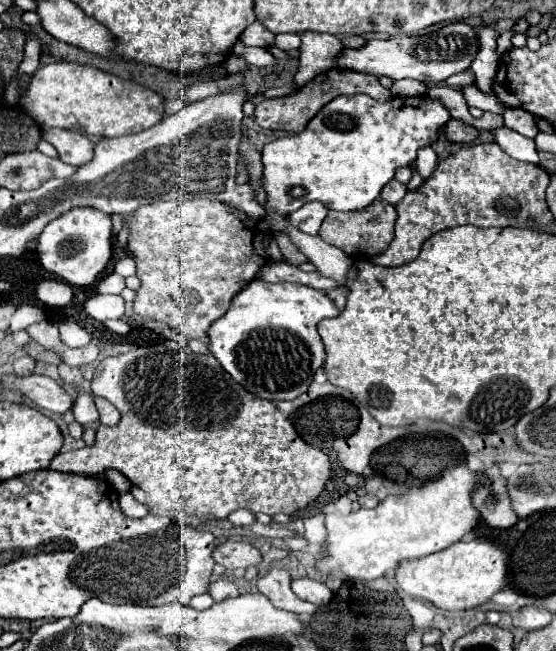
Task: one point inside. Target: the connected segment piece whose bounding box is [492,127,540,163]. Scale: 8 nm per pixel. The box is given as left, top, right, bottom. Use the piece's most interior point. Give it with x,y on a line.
517,146

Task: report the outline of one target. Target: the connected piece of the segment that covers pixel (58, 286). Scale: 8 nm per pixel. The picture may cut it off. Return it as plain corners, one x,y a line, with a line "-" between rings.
41,279
35,287
37,298
47,306
63,307
68,305
74,296
74,290
63,281

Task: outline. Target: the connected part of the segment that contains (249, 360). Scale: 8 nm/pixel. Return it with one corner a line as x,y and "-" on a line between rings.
252,281
232,299
226,315
210,325
208,349
246,391
268,401
292,401
310,387
312,375
324,363
318,323
336,315
336,305
316,289

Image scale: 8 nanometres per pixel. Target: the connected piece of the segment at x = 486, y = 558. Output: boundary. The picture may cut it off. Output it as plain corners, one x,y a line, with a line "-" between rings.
458,541
434,555
402,561
396,581
408,595
422,597
444,611
468,611
484,605
492,595
508,587
508,555
490,541

